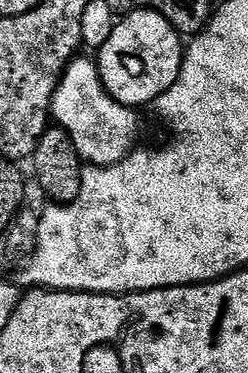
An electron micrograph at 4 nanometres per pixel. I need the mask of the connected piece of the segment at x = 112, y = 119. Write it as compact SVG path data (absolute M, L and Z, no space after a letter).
M76 56L64 69L51 100L49 113L54 124L66 133L80 158L88 166L116 165L136 148L135 132L139 129L139 121L135 118L136 110L111 98L109 91L103 88L98 64L92 58L90 61L83 56Z

